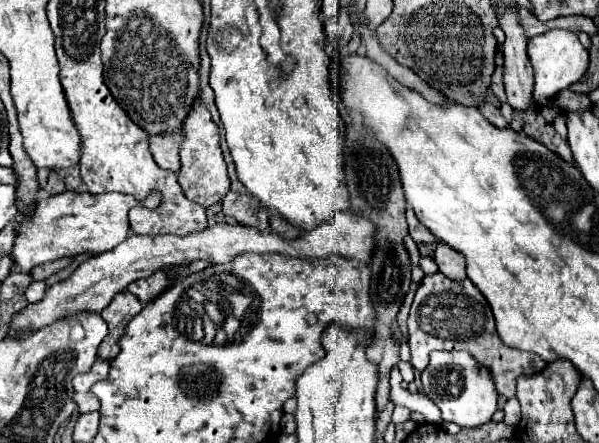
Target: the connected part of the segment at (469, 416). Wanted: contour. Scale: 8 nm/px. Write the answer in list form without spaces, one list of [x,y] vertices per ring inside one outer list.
[[[434,351],[434,353],[430,353],[430,363],[420,373],[420,381],[422,381],[422,389],[424,389],[426,397],[432,399],[440,407],[442,419],[452,421],[460,427],[480,427],[480,425],[488,423],[492,419],[492,415],[496,413],[496,409],[498,409],[498,391],[496,391],[490,369],[484,367],[482,363],[478,363],[466,351]]]

